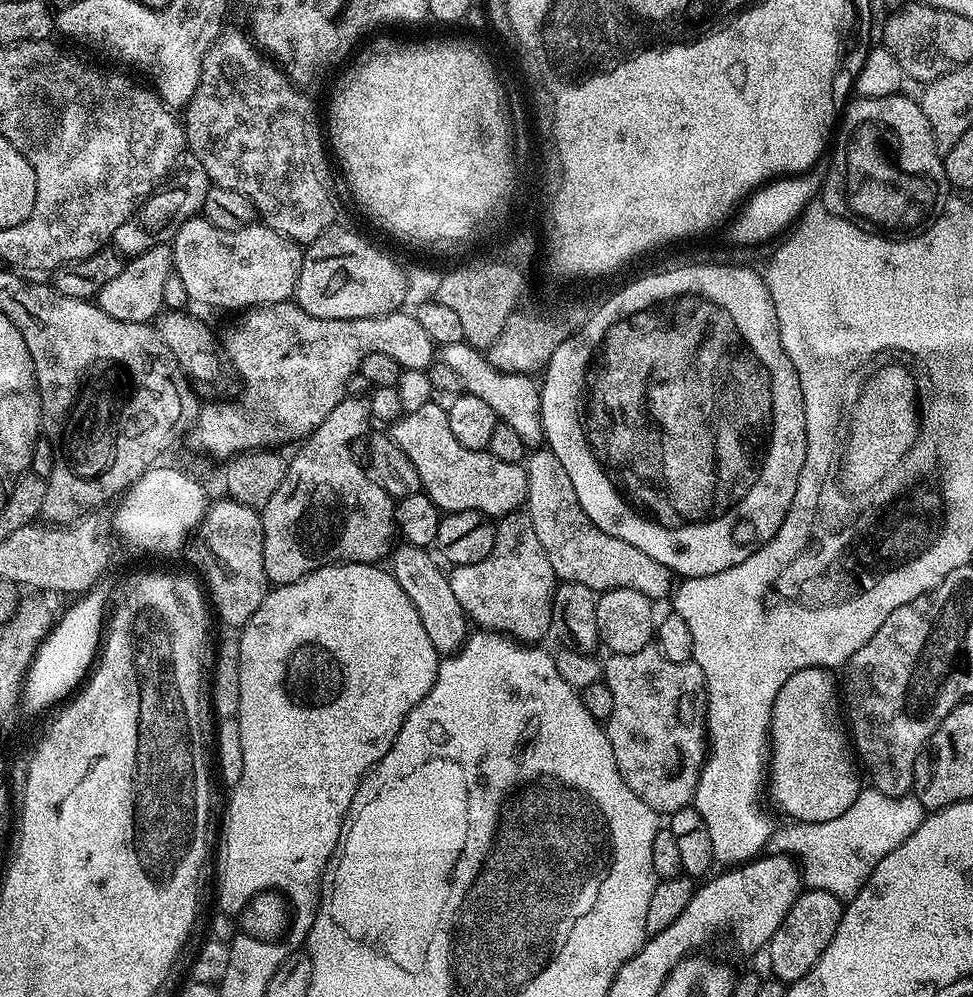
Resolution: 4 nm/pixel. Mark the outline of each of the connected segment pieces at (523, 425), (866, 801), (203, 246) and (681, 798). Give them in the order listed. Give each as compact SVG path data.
M465 340L462 342L450 342L443 345L438 352L439 363L458 370L458 374L462 378L467 395L482 398L482 402L492 407L499 423L510 426L522 438L526 445L536 446L544 440L544 427L540 421L540 384L531 375L522 373L508 373L500 369L496 369L491 362L488 361L487 355L481 349L470 346Z
M873 788L861 789L846 813L828 822L793 821L774 838L775 851L783 846L800 860L801 877L808 888L826 890L847 902L856 896L869 874L885 856L902 844L924 820L926 811L913 795L891 797Z
M187 220L172 239L172 266L174 274L186 285L189 301L205 304L208 308L244 308L251 310L267 304L291 301L296 294L298 274L302 270L305 249L294 240L288 240L263 222L247 224L242 230L222 230L208 220Z
M655 646L634 654L613 652L607 658L602 664L602 679L610 686L610 694L614 694L614 714L606 721L606 731L626 786L658 814L671 814L689 807L696 799L696 787L706 759L708 691L702 670L692 660L670 662Z

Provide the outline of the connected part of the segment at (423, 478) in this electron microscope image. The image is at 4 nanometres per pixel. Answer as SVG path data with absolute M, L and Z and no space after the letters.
M433 402L413 412L405 412L395 424L391 425L390 435L402 450L402 454L406 454L410 462L414 462L414 470L418 470L421 489L436 503L441 513L482 512L485 516L499 518L525 507L528 483L524 464L502 462L501 458L492 456L488 450L483 452L466 450L450 430L448 409L443 403L440 405L439 402Z

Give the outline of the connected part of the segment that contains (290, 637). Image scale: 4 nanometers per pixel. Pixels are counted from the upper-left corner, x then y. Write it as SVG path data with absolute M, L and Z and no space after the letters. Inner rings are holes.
M337 562L327 564L324 568L306 574L293 584L281 584L269 591L268 597L254 610L239 633L240 639L240 676L241 704L238 719L242 734L242 778L230 789L232 796L228 800L228 813L224 816L224 865L216 876L216 896L220 899L219 911L236 918L248 907L248 896L256 892L256 888L288 888L292 892L292 900L296 903L296 921L290 927L286 939L292 946L300 946L308 939L308 931L316 917L320 905L320 883L322 874L338 846L340 831L344 825L346 814L350 810L350 802L354 802L354 794L366 773L374 767L394 746L394 738L398 738L398 730L402 730L402 722L430 694L434 686L434 678L440 669L441 657L430 646L430 638L418 619L418 610L414 610L414 602L406 598L406 590L398 586L391 571L380 569L376 564L346 564Z

